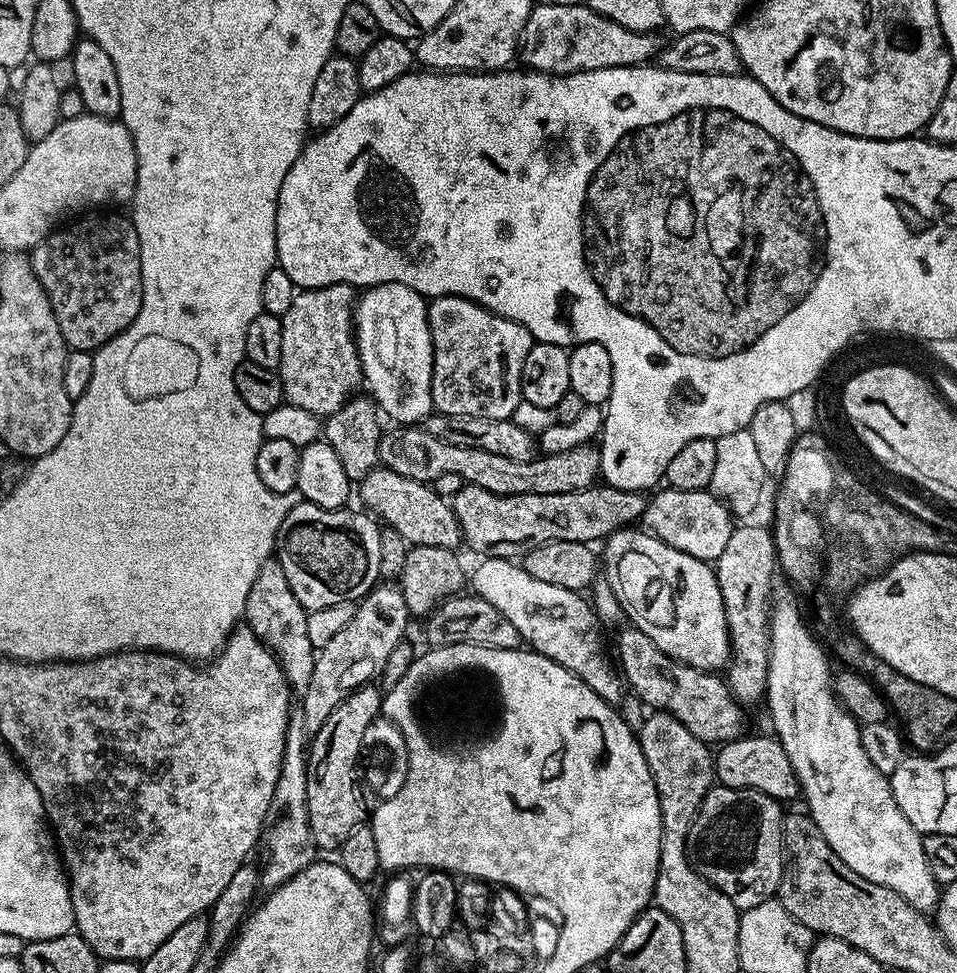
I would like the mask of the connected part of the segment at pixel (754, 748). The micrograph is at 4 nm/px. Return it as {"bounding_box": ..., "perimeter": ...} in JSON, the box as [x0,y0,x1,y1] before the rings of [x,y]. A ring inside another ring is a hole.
{"bounding_box":[714,734,801,802],"perimeter":[[[745,734],[739,740],[730,740],[715,753],[714,776],[726,788],[753,788],[770,798],[787,802],[801,795],[800,783],[786,758],[786,750],[780,741],[768,736]]]}

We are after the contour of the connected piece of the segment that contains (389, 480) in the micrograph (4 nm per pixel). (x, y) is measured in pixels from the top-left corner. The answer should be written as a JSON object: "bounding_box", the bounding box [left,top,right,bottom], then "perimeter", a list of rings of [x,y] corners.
{"bounding_box":[358,466,461,550],"perimeter":[[[378,466],[359,481],[358,496],[359,492],[360,500],[365,504],[361,505],[387,527],[396,530],[409,546],[442,546],[453,550],[461,547],[458,518],[451,503],[438,495],[435,487],[420,484],[410,478],[402,478],[402,474],[394,474],[394,470]]]}

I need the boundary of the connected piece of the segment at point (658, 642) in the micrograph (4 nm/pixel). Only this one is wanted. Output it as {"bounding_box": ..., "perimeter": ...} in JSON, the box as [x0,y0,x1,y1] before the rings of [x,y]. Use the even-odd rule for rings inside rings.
{"bounding_box":[602,526,729,673],"perimeter":[[[640,526],[618,529],[603,541],[602,547],[603,577],[614,590],[614,598],[618,598],[621,613],[626,620],[628,616],[627,623],[631,627],[642,630],[642,634],[646,634],[646,638],[650,638],[650,642],[654,642],[658,650],[662,650],[670,658],[689,664],[691,668],[715,673],[729,663],[726,610],[723,609],[722,590],[719,589],[711,563],[690,554],[682,554],[682,550],[674,550],[674,546],[662,542]]]}

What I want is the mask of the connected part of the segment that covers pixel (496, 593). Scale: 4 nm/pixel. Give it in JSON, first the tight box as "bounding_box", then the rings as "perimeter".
{"bounding_box":[470,556,626,706],"perimeter":[[[489,556],[479,562],[481,564],[470,572],[471,591],[496,607],[518,629],[521,641],[531,651],[542,653],[570,670],[570,674],[582,678],[582,682],[606,703],[616,706],[623,701],[626,684],[614,667],[610,652],[608,657],[604,649],[604,636],[600,633],[602,621],[595,607],[581,593],[541,582],[526,574],[519,563],[503,556]]]}

